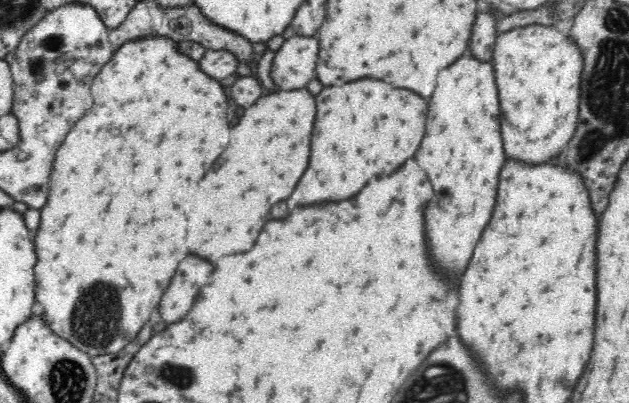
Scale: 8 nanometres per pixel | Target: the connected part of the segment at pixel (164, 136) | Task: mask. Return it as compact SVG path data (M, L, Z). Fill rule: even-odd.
M155 35L155 37L127 41L116 49L113 57L92 81L90 92L93 107L91 111L71 127L67 139L63 141L63 145L59 147L59 153L55 155L49 201L41 209L41 223L33 237L37 256L34 267L36 309L43 315L43 322L47 322L47 328L55 336L71 342L89 358L120 353L129 343L132 343L139 331L149 322L153 309L160 304L159 297L162 297L163 289L167 289L167 283L171 281L179 261L185 255L197 254L189 253L191 243L187 241L189 233L193 231L199 233L199 229L203 229L203 213L199 213L199 205L195 205L195 189L199 189L199 181L203 179L203 173L211 169L215 159L221 155L221 151L229 143L227 93L215 79L203 75L203 71L193 59L187 59L178 50L178 43L179 41L174 41L170 37Z

